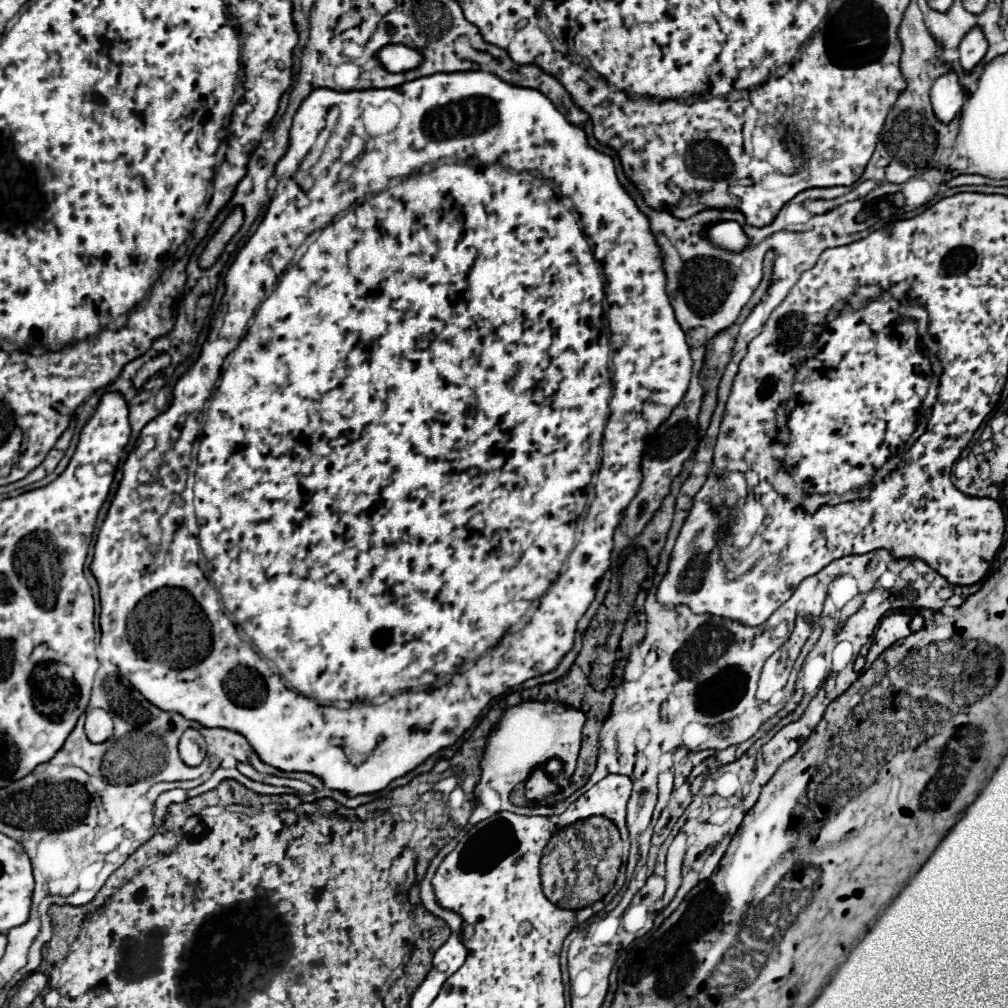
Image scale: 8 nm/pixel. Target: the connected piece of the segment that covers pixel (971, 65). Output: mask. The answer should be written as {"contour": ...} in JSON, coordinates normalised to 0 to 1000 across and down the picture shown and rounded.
{"contour":[[[964,28],[952,42],[952,63],[956,67],[956,71],[964,71],[968,67],[968,63],[976,58],[980,50],[980,44],[978,44],[978,38],[974,36],[974,30],[972,28]]]}

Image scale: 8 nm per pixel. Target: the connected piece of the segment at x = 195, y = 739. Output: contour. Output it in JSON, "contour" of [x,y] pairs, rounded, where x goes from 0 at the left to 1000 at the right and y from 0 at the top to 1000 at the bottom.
{"contour":[[[187,722],[179,732],[177,744],[179,744],[179,752],[185,760],[198,760],[204,750],[204,736],[196,724]]]}

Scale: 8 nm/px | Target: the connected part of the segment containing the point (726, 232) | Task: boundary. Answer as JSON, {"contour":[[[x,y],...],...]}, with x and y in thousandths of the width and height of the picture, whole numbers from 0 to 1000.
{"contour":[[[714,220],[714,222],[708,222],[700,230],[700,234],[708,242],[712,242],[712,244],[724,248],[724,250],[734,250],[736,246],[740,246],[740,238],[742,238],[740,232],[738,232],[738,228],[730,220]]]}

